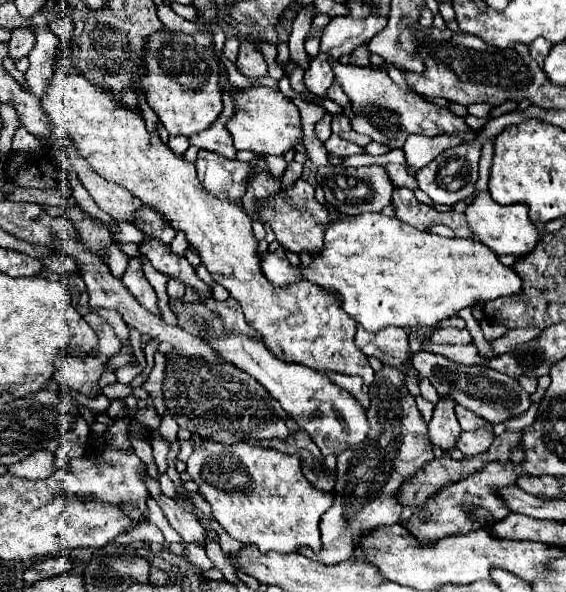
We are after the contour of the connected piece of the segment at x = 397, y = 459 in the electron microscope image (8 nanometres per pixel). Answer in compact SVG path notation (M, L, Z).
M383 367L375 373L375 381L369 387L371 407L367 411L371 431L367 439L355 447L349 447L337 457L335 477L335 501L333 507L323 513L325 535L321 537L321 551L299 547L297 553L307 559L335 565L353 557L359 539L367 533L389 527L399 521L403 507L397 501L399 485L425 467L435 455L433 445L427 439L427 423L423 421L413 395L405 387L405 375L397 369Z

